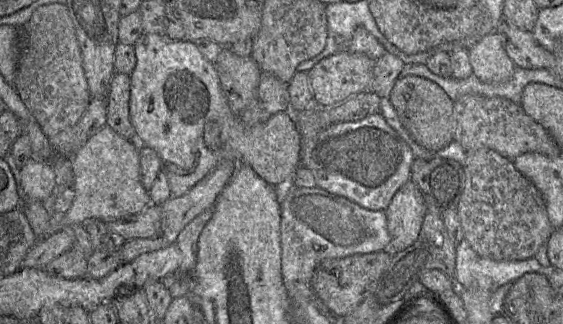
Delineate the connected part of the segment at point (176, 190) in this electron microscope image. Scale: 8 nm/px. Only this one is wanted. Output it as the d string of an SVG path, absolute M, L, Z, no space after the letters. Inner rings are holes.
M143 32L134 44L136 55L136 66L130 75L130 101L129 117L135 131L135 136L144 146L148 146L156 151L162 162L162 171L164 172L172 197L180 197L186 194L192 187L201 181L222 158L230 158L236 161L237 166L245 164L250 166L262 179L272 186L276 186L286 180L293 180L294 172L301 165L301 135L295 124L295 114L289 111L279 112L271 116L266 122L253 126L245 126L239 117L231 111L227 99L220 86L219 77L214 63L209 62L196 46L196 43L188 40L172 40L167 37ZM207 122L216 122L220 128L221 147L218 150L208 148L203 139L204 126Z

